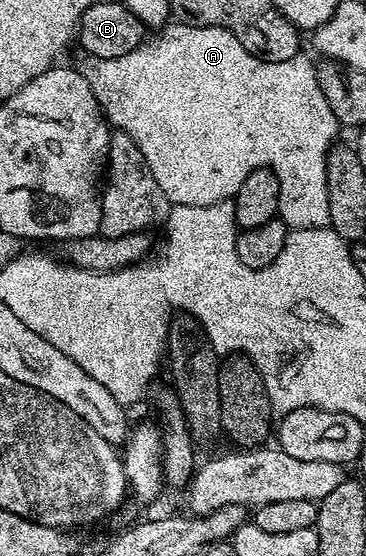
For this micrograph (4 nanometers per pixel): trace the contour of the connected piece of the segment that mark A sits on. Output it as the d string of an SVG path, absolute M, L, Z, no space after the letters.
M168 25L160 33L164 34L156 42L148 41L125 56L113 56L113 60L105 60L101 56L92 54L80 53L78 55L79 59L73 62L74 69L79 70L81 76L85 76L97 104L103 110L103 117L118 133L128 134L133 140L133 144L137 144L137 148L141 148L141 156L145 156L145 164L149 168L149 172L153 172L153 180L157 180L161 192L171 206L208 206L234 199L241 184L245 184L245 180L250 174L257 169L266 168L274 172L279 181L278 217L282 218L286 226L291 230L330 226L327 153L332 146L336 145L338 138L335 137L341 133L341 127L337 116L333 116L333 108L329 108L329 100L325 100L325 92L321 92L316 63L314 61L311 63L306 56L292 58L290 62L264 62L256 54L250 54L241 44L241 40L237 40L237 36L233 36L233 32L229 32L225 28L182 25Z

